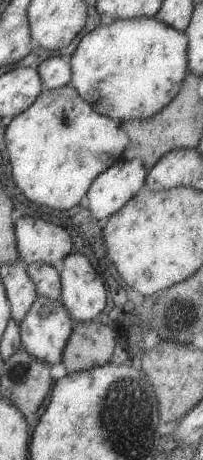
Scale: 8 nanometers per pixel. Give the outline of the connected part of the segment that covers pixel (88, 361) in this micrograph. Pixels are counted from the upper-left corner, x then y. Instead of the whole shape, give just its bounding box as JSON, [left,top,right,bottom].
[60,319,113,373]

